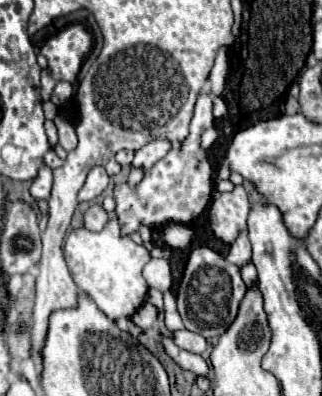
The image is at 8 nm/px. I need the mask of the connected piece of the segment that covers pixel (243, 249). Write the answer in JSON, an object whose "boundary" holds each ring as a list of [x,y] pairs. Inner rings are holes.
{"boundary":[[[243,229],[239,233],[239,237],[231,243],[229,247],[229,253],[225,257],[229,263],[233,265],[243,265],[251,259],[251,245],[249,245],[249,235],[247,235],[247,229]]]}

